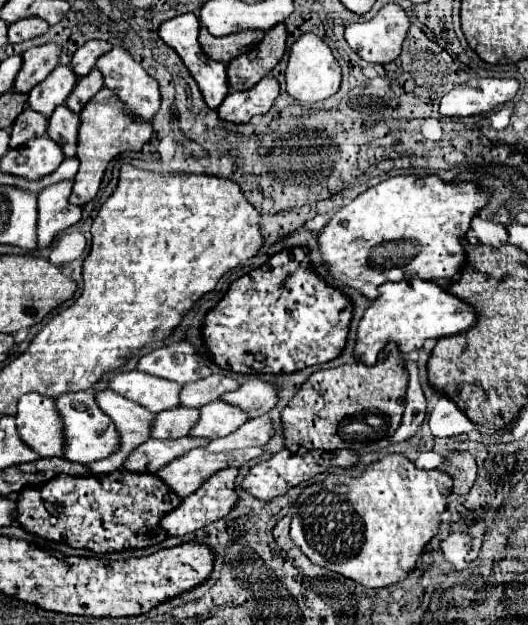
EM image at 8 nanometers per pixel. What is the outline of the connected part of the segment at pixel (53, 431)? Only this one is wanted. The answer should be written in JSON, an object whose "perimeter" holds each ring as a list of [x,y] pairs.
{"perimeter":[[[27,393],[19,399],[19,435],[41,457],[63,457],[65,431],[61,423],[61,415],[51,397]]]}

